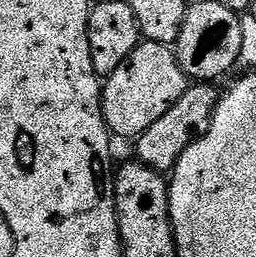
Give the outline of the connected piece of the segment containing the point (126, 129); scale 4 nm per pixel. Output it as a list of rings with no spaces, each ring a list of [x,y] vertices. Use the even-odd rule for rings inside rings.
[[[142,41],[141,45],[131,52],[131,56],[115,72],[104,79],[101,91],[101,111],[105,117],[105,125],[109,127],[110,135],[135,140],[159,116],[164,116],[167,108],[183,96],[187,79],[183,68],[177,62],[177,55],[163,44]]]

